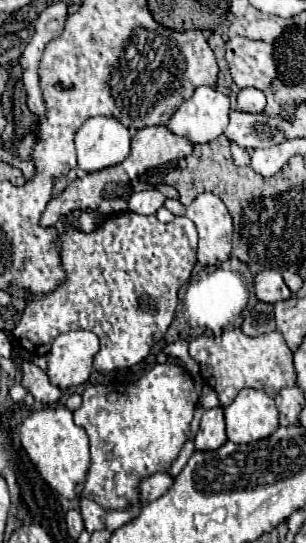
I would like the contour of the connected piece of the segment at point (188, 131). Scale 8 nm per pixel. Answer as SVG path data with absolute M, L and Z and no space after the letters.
M198 87L178 111L168 119L166 129L192 143L210 143L224 133L228 125L230 101L212 87Z

